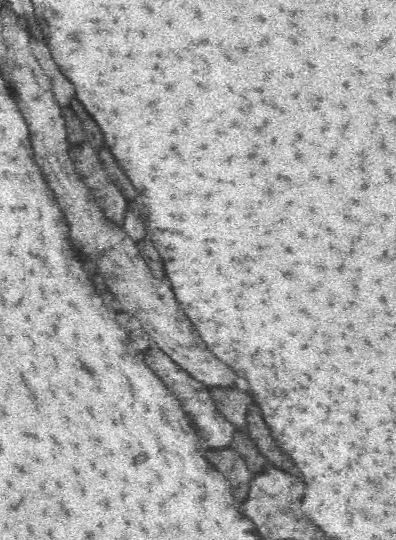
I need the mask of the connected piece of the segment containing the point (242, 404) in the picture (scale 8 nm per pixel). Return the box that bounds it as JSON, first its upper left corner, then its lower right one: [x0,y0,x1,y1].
[210,388,252,430]

